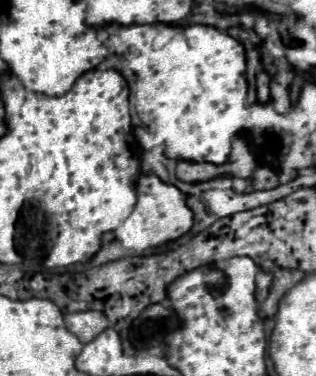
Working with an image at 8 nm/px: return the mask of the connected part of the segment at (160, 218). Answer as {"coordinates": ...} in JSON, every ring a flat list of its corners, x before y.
{"coordinates":[[142,173,136,179,136,189,138,189,138,203,136,203,134,211,120,227,114,229,114,237,132,255,142,255,148,249,162,247,170,241,176,241,184,233,188,233,188,229,192,229,194,213,186,203,186,195,176,185,164,183,154,173]]}

